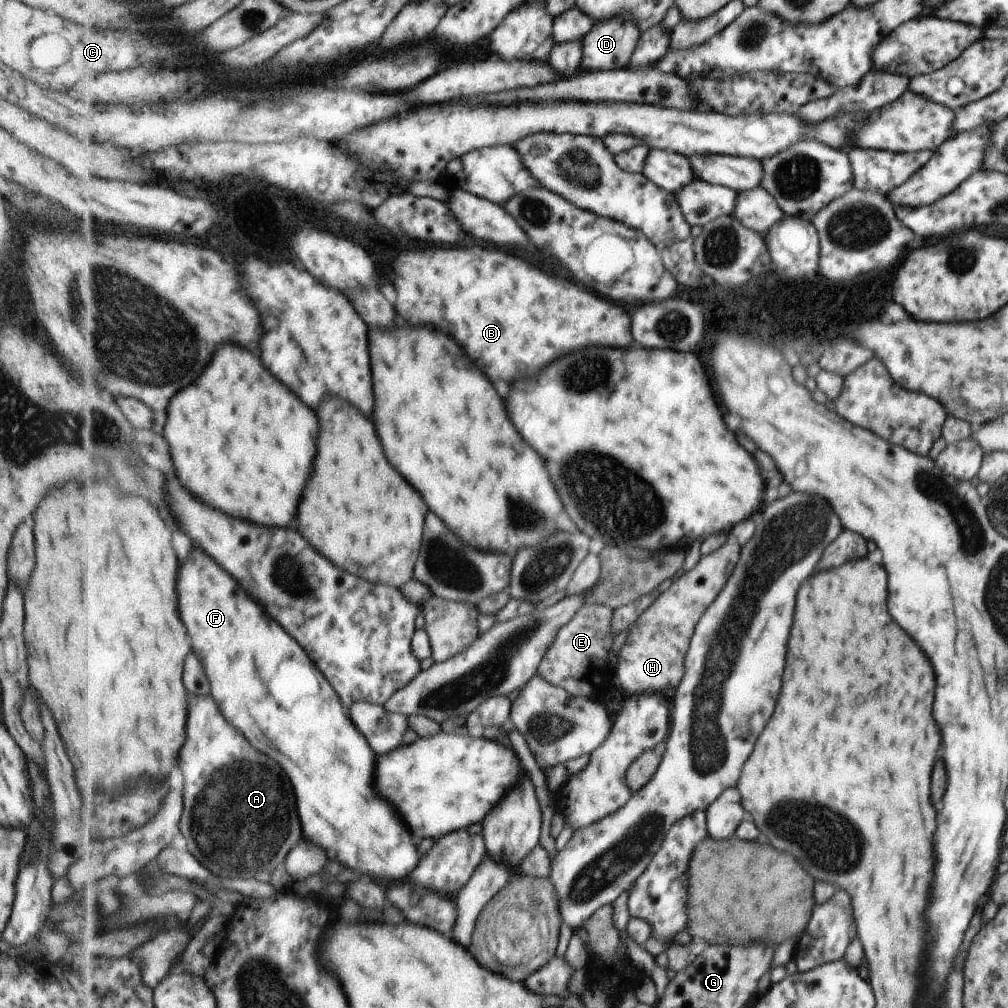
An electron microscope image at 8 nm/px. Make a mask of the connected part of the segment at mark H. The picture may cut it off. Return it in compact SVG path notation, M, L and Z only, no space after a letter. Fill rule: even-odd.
M733 538L712 553L703 555L697 564L677 579L630 627L630 633L618 654L617 679L631 695L660 693L672 695L686 673L686 656L697 626L723 590L740 557L742 546Z

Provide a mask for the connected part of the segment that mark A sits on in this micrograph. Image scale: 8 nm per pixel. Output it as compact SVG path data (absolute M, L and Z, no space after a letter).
M191 696L191 722L187 722L187 732L189 732L187 734L187 746L183 746L183 754L179 756L179 766L183 768L183 776L185 776L185 788L183 788L184 811L180 827L184 838L187 840L188 852L216 875L225 878L253 879L268 877L275 869L283 868L287 854L301 842L301 834L303 834L299 814L297 814L295 790L293 790L293 784L291 784L289 776L285 774L285 770L275 760L271 760L269 756L255 750L247 742L247 738L233 724L229 724L225 720L225 716L221 714L221 710L219 710L217 702L213 700L213 696Z

